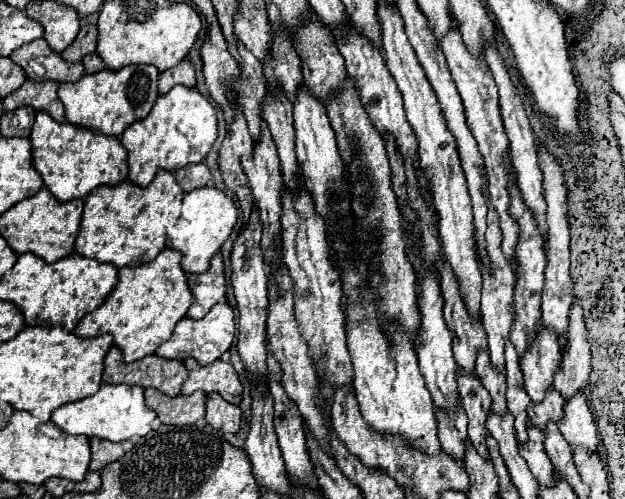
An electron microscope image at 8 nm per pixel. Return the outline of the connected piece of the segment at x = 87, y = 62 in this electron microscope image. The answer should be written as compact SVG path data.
M89 54L83 58L83 66L85 66L85 74L95 74L95 72L105 68L105 62L99 60L97 54Z

